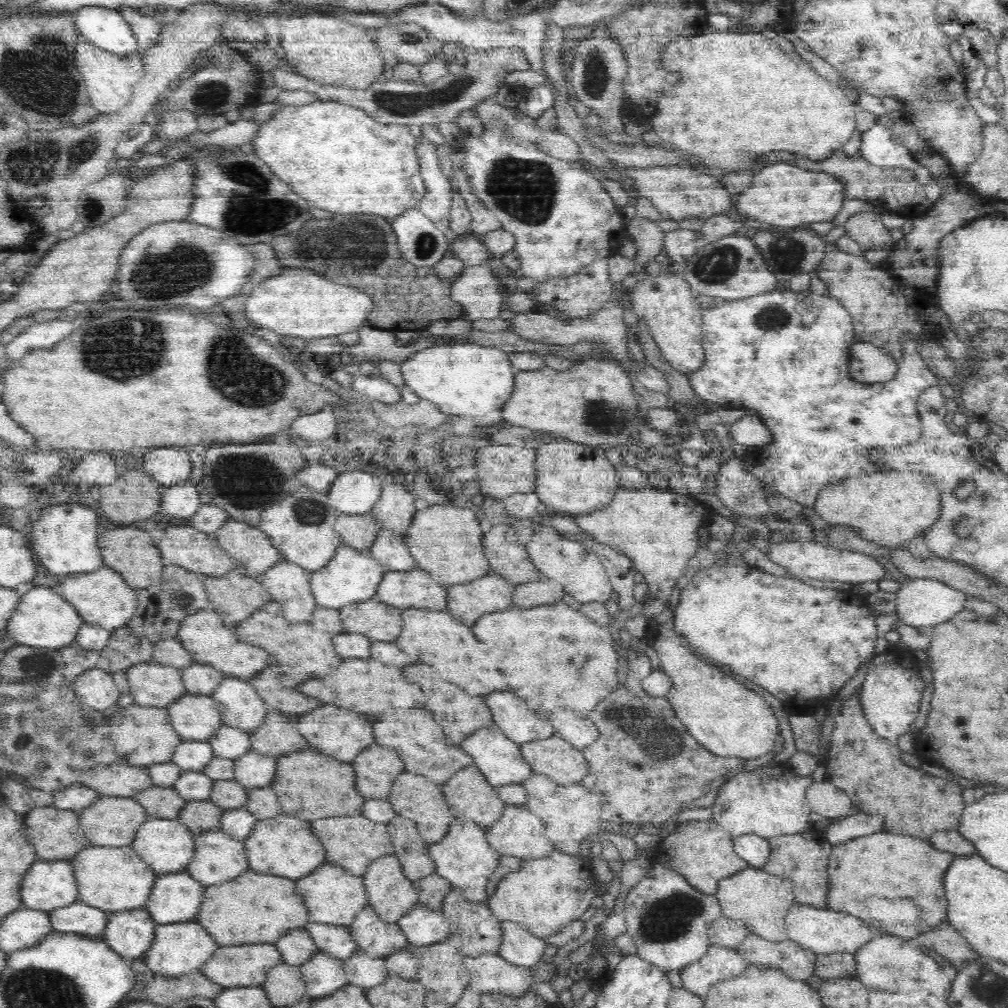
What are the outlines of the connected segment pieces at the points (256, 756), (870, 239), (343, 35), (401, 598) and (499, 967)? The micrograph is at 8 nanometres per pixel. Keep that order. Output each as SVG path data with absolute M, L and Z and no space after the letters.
M251 750L235 759L234 779L247 789L268 787L276 772L276 760Z
M858 212L851 216L843 227L846 234L859 244L862 252L886 244L893 246L896 241L890 235L890 230L884 227L880 214L873 212Z
M296 13L282 16L275 21L280 28L280 50L288 64L300 76L313 80L320 86L344 86L358 90L366 90L377 78L372 76L374 68L380 66L380 74L384 72L381 51L374 46L360 46L366 42L374 42L371 31L363 26L338 20L326 13Z
M420 568L409 571L390 571L384 574L377 588L377 598L398 609L422 608L444 610L445 587L434 576Z
M496 953L482 954L478 957L467 956L463 963L472 976L472 985L476 986L483 994L500 991L507 996L518 997L528 992L531 988L530 984L535 980L529 967L510 964Z

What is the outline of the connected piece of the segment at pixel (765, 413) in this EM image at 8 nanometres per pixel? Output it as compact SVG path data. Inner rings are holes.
M776 289L772 290L772 292L764 292L764 294L756 294L756 296L744 298L744 299L738 299L734 301L717 301L712 308L705 308L701 312L702 317L702 334L703 337L701 338L701 343L703 346L703 349L705 350L705 359L703 362L703 365L698 369L695 370L693 373L688 373L687 377L689 378L690 386L692 387L692 390L700 396L700 398L704 398L710 402L716 403L718 405L727 405L728 407L733 408L744 408L746 410L756 410L756 414L761 418L761 421L770 429L770 434L772 437L772 440L766 444L766 446L756 446L756 447L750 447L747 451L747 454L741 458L742 463L744 463L744 469L752 475L752 477L756 478L761 485L764 485L764 487L770 487L774 489L774 491L784 495L786 498L789 498L790 500L793 500L794 502L797 502L798 504L801 504L803 508L806 507L810 508L810 512L812 512L812 507L815 506L816 498L818 494L829 485L834 485L835 483L838 483L839 481L842 481L843 479L849 478L849 477L858 477L858 474L860 472L868 472L868 474L873 474L876 472L876 470L879 470L879 467L876 468L871 460L871 452L869 451L886 451L887 449L898 449L901 447L904 447L906 445L912 445L912 442L916 442L920 436L922 436L922 421L919 419L919 412L918 412L918 398L920 398L920 394L926 390L926 388L932 388L934 386L938 385L938 379L937 376L932 374L930 372L930 369L926 366L926 363L922 360L919 346L917 345L917 342L915 340L906 340L907 332L906 334L902 334L902 347L904 347L904 359L901 362L900 366L898 367L897 375L894 379L890 380L890 382L885 382L882 384L860 384L860 382L854 382L852 380L852 377L850 377L850 374L848 374L848 364L850 364L850 348L854 342L856 342L854 329L853 329L853 322L852 317L850 316L849 310L838 300L836 300L832 296L825 296L825 295L818 295L815 293L812 293L812 291L805 290L804 292L793 292L791 290L785 289Z

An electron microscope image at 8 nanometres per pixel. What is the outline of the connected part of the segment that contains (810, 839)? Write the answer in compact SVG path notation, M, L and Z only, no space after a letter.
M805 830L798 834L772 836L767 841L771 853L761 868L768 874L790 881L796 902L825 908L829 891L828 864L833 846L823 837L822 832Z

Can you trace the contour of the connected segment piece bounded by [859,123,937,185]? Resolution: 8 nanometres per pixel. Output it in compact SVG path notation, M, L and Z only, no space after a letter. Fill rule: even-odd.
M875 124L861 134L859 156L874 166L891 166L911 170L918 182L926 185L936 182L931 172L920 165L900 142L894 142L896 128Z

